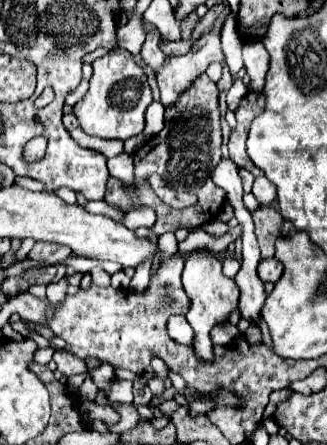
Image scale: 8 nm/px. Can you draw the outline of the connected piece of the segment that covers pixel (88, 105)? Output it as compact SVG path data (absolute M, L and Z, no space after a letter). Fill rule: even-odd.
M115 49L105 57L93 61L93 77L89 79L87 95L73 107L79 125L89 135L103 139L129 139L139 135L145 127L145 109L151 105L151 87L143 67L125 49Z

